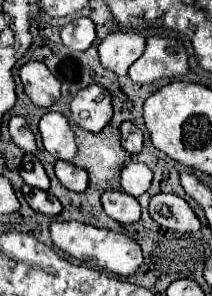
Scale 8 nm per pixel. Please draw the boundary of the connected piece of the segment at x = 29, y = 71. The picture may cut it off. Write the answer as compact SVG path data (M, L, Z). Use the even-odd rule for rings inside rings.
M26 62L20 68L24 92L36 106L52 106L60 98L60 82L44 62Z

